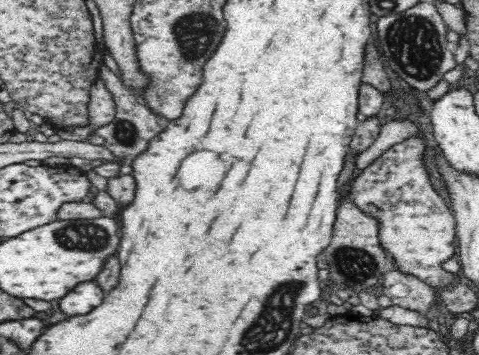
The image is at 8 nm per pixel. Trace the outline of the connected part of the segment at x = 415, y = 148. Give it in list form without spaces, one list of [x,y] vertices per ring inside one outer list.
[[[408,138],[404,142],[394,144],[388,152],[384,152],[380,158],[376,158],[370,166],[366,166],[350,184],[350,200],[368,216],[376,218],[380,222],[380,244],[386,250],[386,254],[392,258],[392,264],[408,276],[416,276],[422,282],[426,282],[432,288],[442,290],[444,286],[450,286],[454,282],[456,274],[450,274],[442,270],[442,264],[450,260],[456,254],[456,218],[452,208],[448,208],[446,200],[434,190],[430,182],[430,174],[424,164],[424,152],[428,144],[422,138]]]

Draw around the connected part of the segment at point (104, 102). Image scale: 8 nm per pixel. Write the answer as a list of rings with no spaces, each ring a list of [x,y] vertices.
[[[98,78],[94,82],[94,86],[92,86],[90,102],[88,102],[88,114],[90,114],[90,122],[88,122],[86,130],[82,126],[72,126],[72,128],[64,128],[64,130],[56,130],[60,134],[60,138],[62,140],[86,142],[90,132],[100,130],[102,126],[108,126],[116,118],[116,100],[108,92],[108,88],[106,88],[102,78]]]

